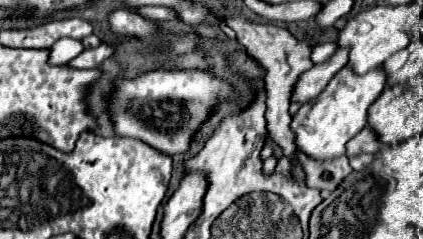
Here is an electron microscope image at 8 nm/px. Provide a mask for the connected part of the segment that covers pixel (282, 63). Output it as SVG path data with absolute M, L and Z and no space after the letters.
M229 16L229 28L233 28L237 32L237 40L267 70L267 76L265 76L265 90L267 90L265 120L267 120L267 130L269 130L269 136L283 148L283 154L287 156L287 160L291 160L294 163L292 174L298 183L300 185L305 184L305 172L298 159L295 159L295 135L293 132L289 132L289 122L291 122L291 116L289 116L289 98L291 98L291 90L293 90L293 84L297 82L299 74L303 74L305 70L313 68L311 46L307 42L297 40L285 28L279 28L275 24L253 24L253 22L245 20L243 16Z

